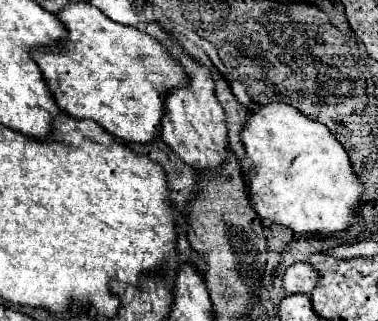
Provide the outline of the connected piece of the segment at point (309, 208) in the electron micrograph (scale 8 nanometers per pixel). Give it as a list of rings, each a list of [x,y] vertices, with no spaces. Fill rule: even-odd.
[[[282,102],[258,106],[250,112],[240,140],[252,160],[248,200],[262,220],[270,220],[294,232],[332,234],[356,222],[362,184],[354,176],[346,150],[332,132],[296,108]]]

